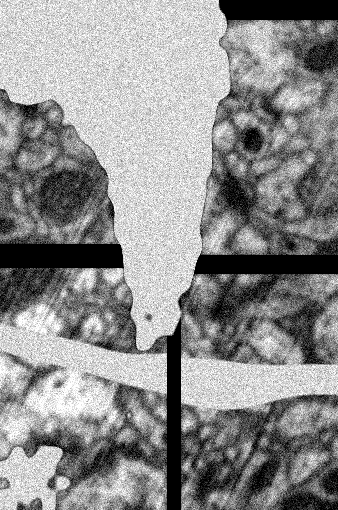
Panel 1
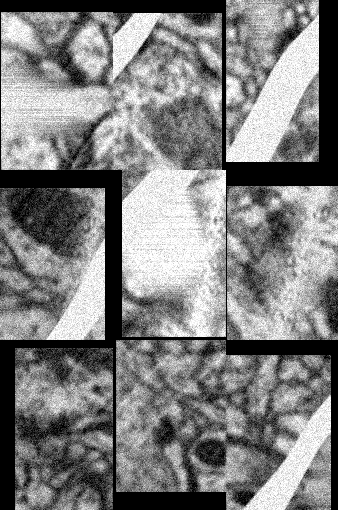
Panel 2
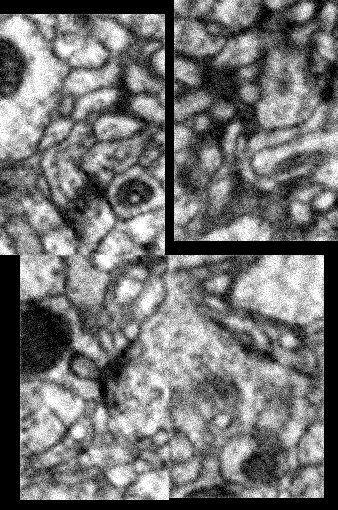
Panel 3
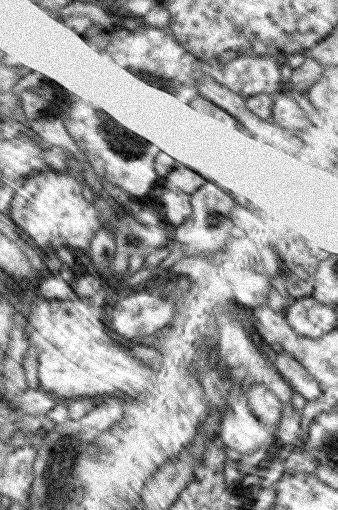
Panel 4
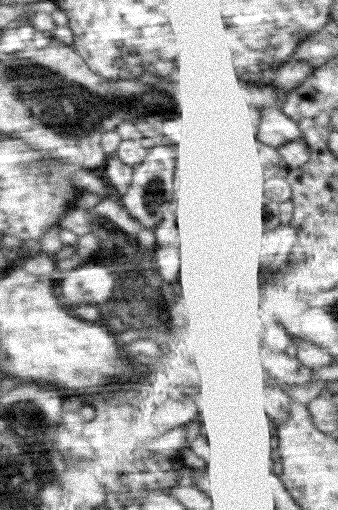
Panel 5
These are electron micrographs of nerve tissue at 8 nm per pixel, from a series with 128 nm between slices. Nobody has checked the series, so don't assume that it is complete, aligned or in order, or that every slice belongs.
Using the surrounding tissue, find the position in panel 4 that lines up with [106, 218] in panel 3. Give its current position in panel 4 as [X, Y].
[267, 283]

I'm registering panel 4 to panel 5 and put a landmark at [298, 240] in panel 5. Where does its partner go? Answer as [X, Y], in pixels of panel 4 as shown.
[283, 292]

